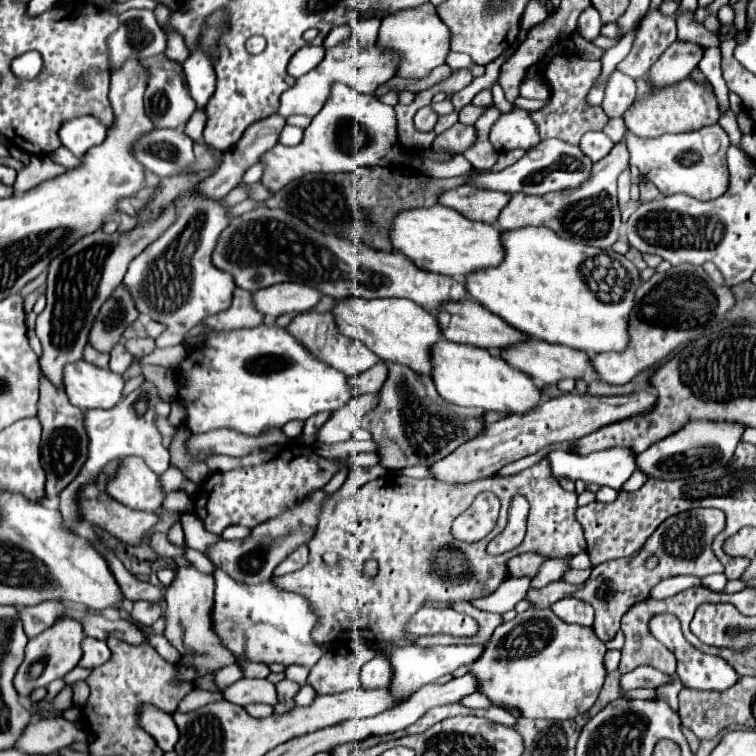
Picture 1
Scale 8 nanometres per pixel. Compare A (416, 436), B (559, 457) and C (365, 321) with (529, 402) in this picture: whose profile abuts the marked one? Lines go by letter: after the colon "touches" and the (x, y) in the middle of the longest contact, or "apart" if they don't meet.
A: touches (449, 401)
B: apart
C: touches (430, 356)

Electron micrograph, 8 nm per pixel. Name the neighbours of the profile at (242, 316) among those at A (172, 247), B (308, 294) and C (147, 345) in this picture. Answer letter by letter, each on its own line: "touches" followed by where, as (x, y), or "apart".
A: touches (223, 311)
B: touches (256, 308)
C: apart

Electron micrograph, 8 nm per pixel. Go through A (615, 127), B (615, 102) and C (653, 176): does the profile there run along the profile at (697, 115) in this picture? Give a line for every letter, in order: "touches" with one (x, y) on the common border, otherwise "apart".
A: touches (625, 124)
B: touches (633, 99)
C: touches (671, 132)

